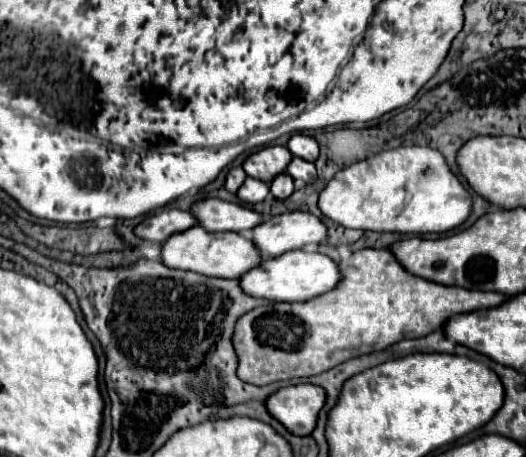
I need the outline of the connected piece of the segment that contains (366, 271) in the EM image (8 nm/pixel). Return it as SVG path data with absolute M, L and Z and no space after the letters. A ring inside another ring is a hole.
M358 249L348 261L340 261L338 269L342 273L338 285L306 303L270 303L244 313L232 335L232 345L238 355L238 379L252 385L268 385L274 381L284 381L292 377L310 377L340 365L346 359L374 353L390 347L400 339L418 339L444 325L444 321L454 313L470 313L476 309L488 309L500 305L506 297L500 293L470 291L464 287L446 287L440 283L414 277L404 271L388 249Z

